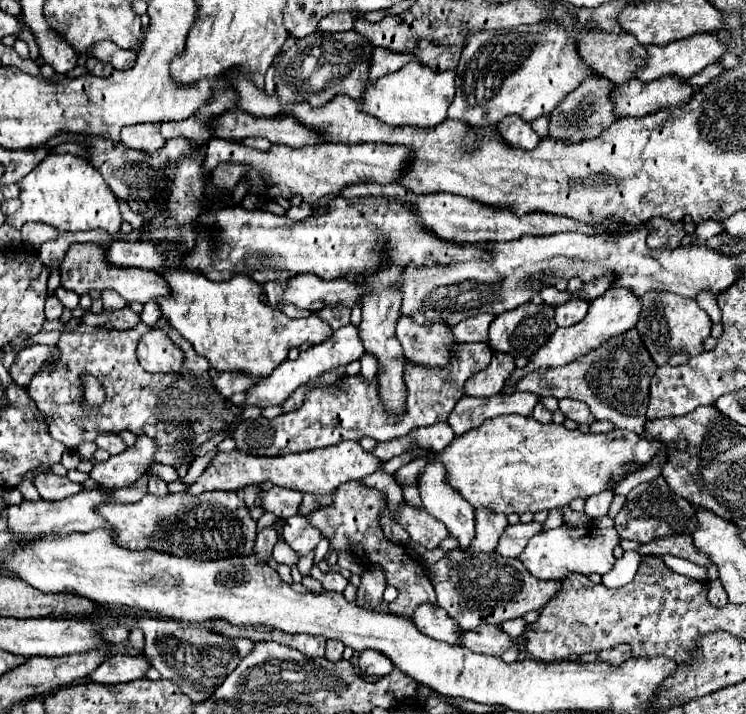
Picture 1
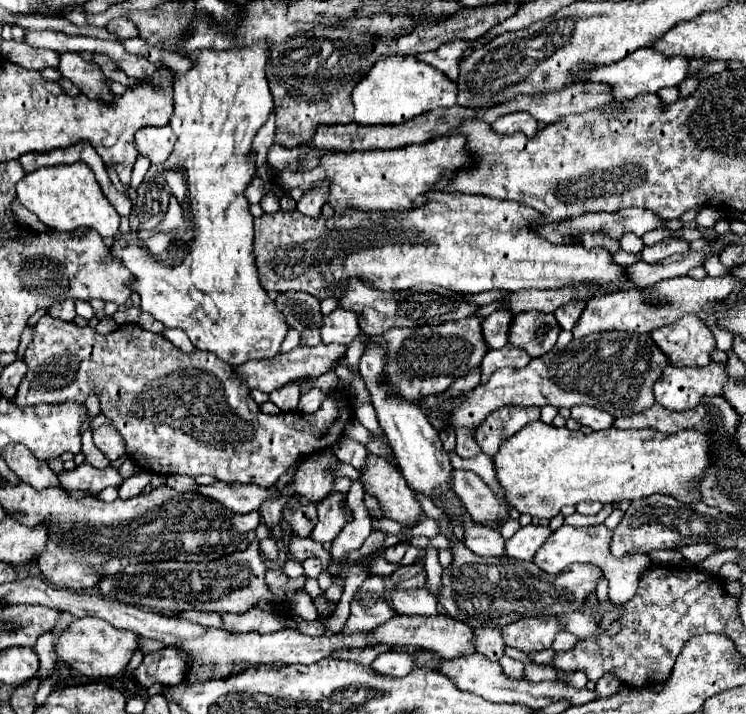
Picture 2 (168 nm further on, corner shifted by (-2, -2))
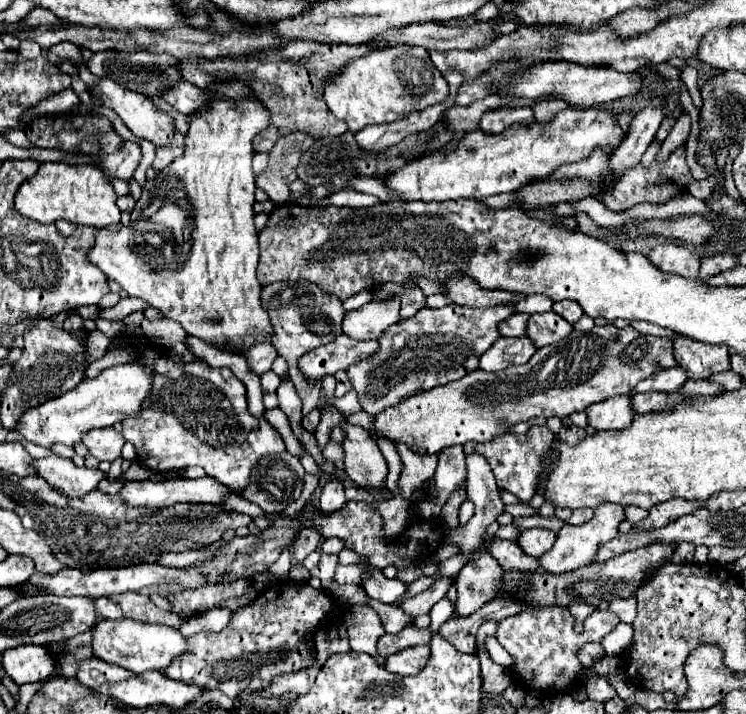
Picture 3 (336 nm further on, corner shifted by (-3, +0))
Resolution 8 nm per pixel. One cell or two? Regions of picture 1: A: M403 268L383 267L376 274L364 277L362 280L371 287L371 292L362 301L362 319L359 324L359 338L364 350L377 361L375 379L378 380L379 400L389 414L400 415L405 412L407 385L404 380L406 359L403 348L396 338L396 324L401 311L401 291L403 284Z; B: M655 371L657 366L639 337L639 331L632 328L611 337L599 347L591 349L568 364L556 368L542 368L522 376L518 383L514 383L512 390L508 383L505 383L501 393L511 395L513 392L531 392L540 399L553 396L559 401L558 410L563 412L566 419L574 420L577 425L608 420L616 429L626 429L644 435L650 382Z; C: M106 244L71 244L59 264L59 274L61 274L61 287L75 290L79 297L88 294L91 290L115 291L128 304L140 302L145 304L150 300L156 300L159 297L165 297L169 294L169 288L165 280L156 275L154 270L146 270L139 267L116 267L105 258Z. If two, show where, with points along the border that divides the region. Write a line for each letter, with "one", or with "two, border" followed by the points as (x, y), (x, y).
A: one
B: two, border (558, 400), (562, 397), (578, 399), (586, 405), (596, 419)
C: one

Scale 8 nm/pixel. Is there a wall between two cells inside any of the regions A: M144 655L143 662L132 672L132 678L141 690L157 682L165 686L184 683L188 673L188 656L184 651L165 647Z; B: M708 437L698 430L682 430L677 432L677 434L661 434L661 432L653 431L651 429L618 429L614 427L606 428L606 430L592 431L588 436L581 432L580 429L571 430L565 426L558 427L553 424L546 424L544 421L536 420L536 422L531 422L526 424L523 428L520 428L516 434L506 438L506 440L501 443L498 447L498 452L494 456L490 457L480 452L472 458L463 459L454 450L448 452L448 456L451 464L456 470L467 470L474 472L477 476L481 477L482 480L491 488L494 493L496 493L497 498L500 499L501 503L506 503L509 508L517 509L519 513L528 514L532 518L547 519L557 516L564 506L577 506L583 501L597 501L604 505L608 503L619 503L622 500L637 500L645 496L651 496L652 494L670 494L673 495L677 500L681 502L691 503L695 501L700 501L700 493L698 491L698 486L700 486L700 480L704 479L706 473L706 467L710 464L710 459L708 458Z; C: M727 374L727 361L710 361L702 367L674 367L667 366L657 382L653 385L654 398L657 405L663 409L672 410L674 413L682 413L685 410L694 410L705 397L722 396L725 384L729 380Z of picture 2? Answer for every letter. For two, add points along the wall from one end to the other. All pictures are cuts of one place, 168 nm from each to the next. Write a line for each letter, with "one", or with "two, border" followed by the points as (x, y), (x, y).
A: one
B: two, border (492, 457), (494, 481), (501, 490), (506, 502)
C: one

